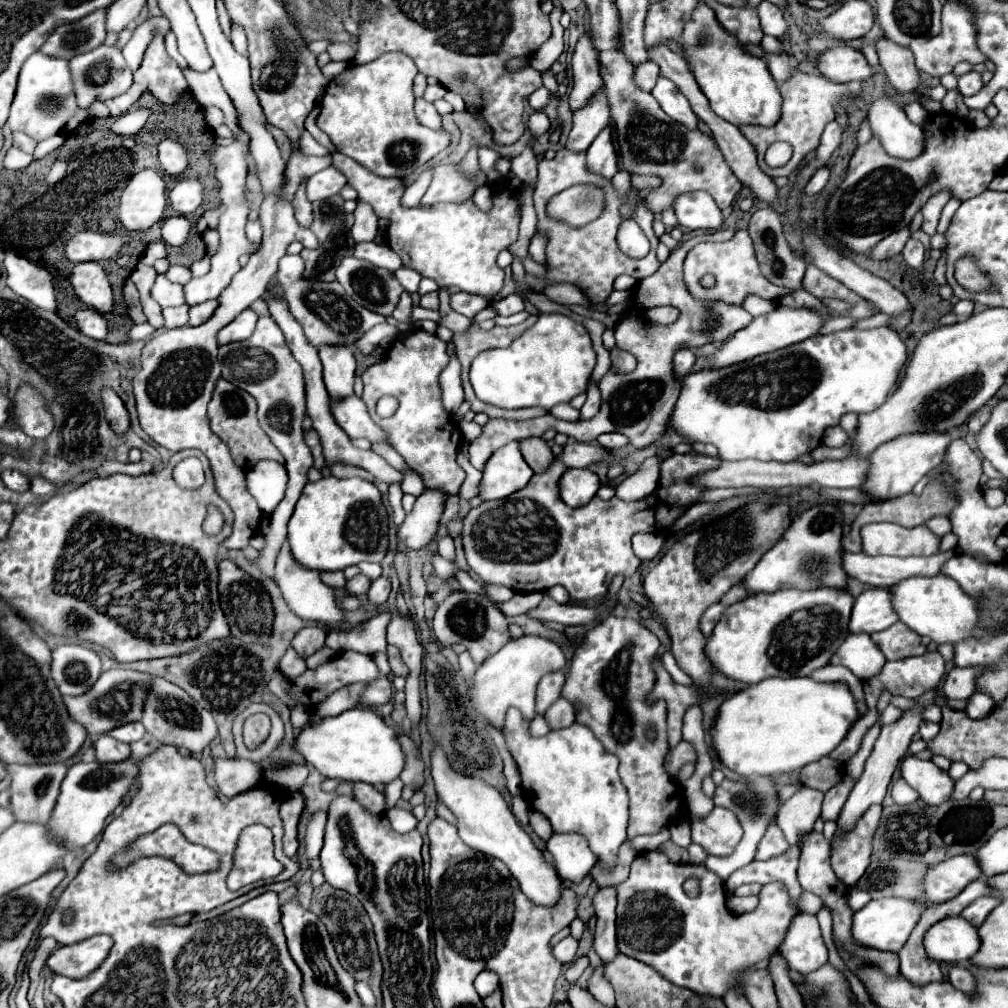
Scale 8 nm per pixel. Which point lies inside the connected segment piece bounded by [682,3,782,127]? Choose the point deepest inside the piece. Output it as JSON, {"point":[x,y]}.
{"point":[740,89]}

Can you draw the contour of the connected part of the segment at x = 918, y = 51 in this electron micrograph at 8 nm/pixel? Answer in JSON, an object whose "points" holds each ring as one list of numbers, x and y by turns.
{"points":[[946,1,944,11,942,11,942,31,932,37,932,41,926,43,912,43,910,49,914,51,916,57,916,67,918,71,924,71,932,77,942,77,946,73,952,73,956,63,960,61,970,61,970,63,986,63,986,55,978,49,976,45,978,29,974,23,974,11,960,1]]}

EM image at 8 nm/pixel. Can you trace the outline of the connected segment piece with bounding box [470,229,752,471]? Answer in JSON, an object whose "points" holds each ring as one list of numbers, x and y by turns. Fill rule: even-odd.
{"points":[[718,229,710,231,704,235,698,235,690,241,684,241,680,247,676,247,670,257,660,265,660,269,648,277,640,279,634,287,632,293,632,307,628,307,622,315,620,321,614,327,614,337,616,337,616,347,622,351,632,351,636,357,638,365,632,373,616,373,610,369,598,383,602,391,602,405,600,411,592,419,578,419,570,422,556,419,547,413,536,419,524,421,510,421,510,419,490,419,488,425,484,427,482,435,470,443,470,463,482,471,488,457,504,447,508,441,514,439,526,439,526,437,536,437,542,435,548,429,554,429,556,433,564,433,576,441,596,441,598,435,618,431,630,439,630,443,638,449,648,447,654,443,666,429,670,421,670,409,674,409,676,397,680,393,680,385,672,375,672,357,678,349,684,347,700,347,706,343,724,343,732,333,744,329,752,317,740,307,740,305,728,305,722,301,700,301,694,299,684,283,684,273,682,273,682,263,688,255,688,251,702,243,702,241,718,241,718,239,732,239,734,231,732,229],[658,305,674,305,680,309,680,317,670,323,670,325,658,325,646,319,646,311]]}

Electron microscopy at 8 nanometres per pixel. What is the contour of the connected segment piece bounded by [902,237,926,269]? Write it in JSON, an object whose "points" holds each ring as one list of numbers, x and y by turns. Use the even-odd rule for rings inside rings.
{"points":[[908,239,908,243,906,243,906,247,904,247,904,251,902,251,902,255,906,257,906,261,910,263,916,263,916,269,920,269,922,265,924,265,924,245,920,243,920,241,916,241,916,239]]}

